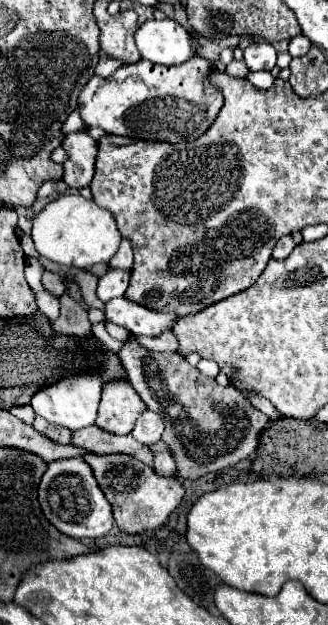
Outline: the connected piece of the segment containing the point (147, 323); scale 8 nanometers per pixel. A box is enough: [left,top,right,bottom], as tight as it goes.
[105,297,177,335]

